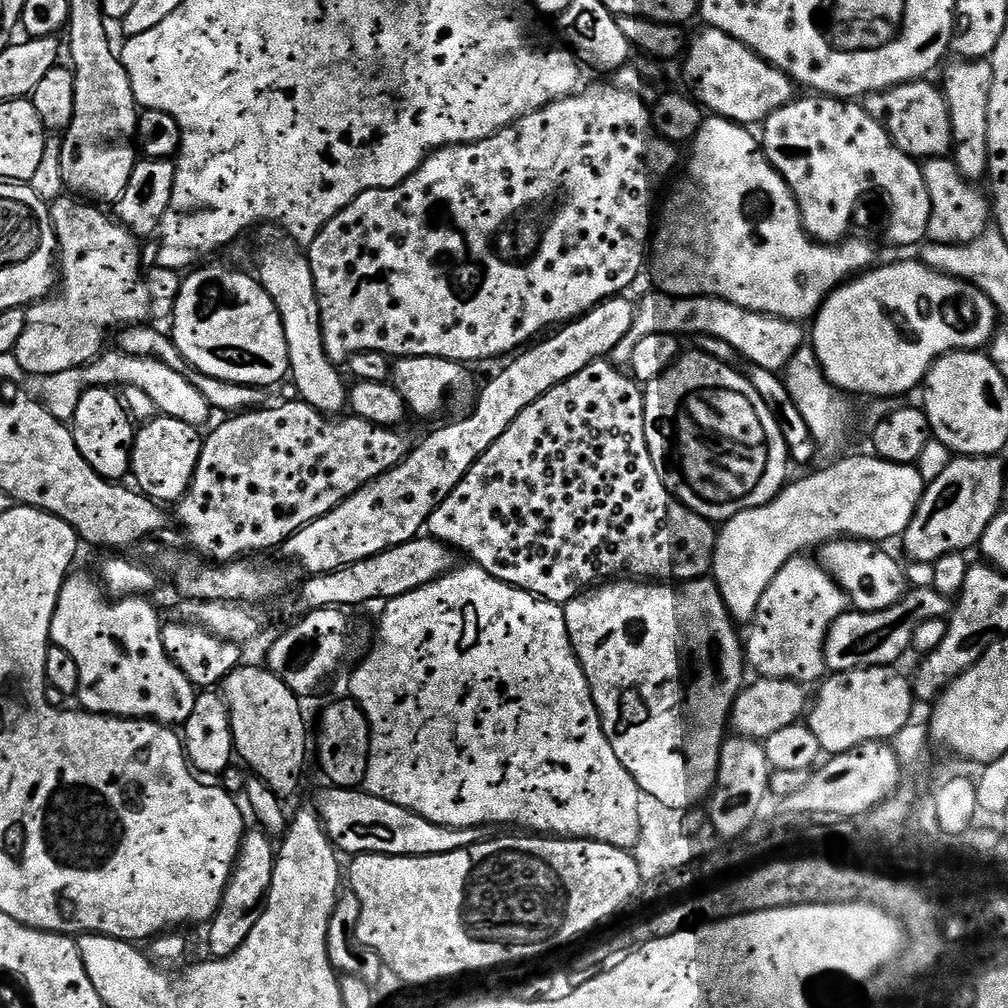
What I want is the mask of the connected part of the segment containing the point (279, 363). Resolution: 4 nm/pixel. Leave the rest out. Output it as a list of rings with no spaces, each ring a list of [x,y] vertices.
[[[224,264],[200,267],[193,267],[185,275],[189,276],[181,282],[176,305],[172,308],[170,335],[176,343],[176,349],[182,354],[189,369],[204,376],[218,378],[222,382],[271,389],[271,384],[278,383],[283,376],[285,379],[290,372],[286,334],[282,330],[282,318],[278,314],[276,303],[255,275],[247,276],[246,273],[239,272],[236,268],[227,268]]]

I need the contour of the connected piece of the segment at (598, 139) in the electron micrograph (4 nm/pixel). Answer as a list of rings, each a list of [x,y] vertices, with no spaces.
[[[612,82],[600,84],[597,88],[586,88],[555,100],[536,112],[527,112],[508,128],[476,144],[449,144],[437,148],[401,184],[395,184],[392,188],[371,188],[358,194],[337,216],[324,224],[324,229],[316,235],[314,242],[307,245],[306,255],[314,274],[314,286],[320,303],[324,353],[333,364],[343,365],[355,352],[381,352],[389,358],[429,356],[461,362],[486,360],[490,356],[507,357],[547,333],[553,326],[575,320],[577,316],[589,312],[594,305],[629,291],[627,288],[635,282],[640,267],[646,264],[650,228],[644,223],[651,212],[653,215],[657,203],[656,187],[660,180],[671,174],[678,148],[671,140],[656,135],[649,105],[639,100],[634,93]]]

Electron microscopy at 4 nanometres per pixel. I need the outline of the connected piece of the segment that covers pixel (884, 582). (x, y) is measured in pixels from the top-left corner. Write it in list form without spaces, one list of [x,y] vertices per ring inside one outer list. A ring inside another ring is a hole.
[[[839,538],[829,540],[819,549],[819,564],[833,576],[836,585],[848,595],[851,607],[857,612],[886,610],[909,591],[905,565],[900,565],[890,553],[880,548],[883,547],[871,540]]]

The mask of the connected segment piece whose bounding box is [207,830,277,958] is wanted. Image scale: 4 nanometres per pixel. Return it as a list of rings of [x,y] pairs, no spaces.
[[[263,830],[255,831],[245,831],[236,855],[236,864],[232,868],[228,885],[222,894],[222,902],[207,925],[208,948],[212,951],[209,953],[216,958],[234,954],[238,946],[242,946],[242,942],[250,938],[250,930],[254,930],[264,909],[264,903],[268,900],[277,853],[274,851],[273,837]]]

